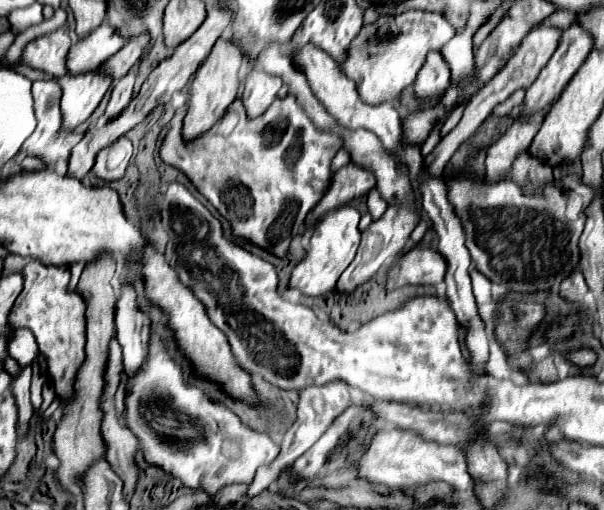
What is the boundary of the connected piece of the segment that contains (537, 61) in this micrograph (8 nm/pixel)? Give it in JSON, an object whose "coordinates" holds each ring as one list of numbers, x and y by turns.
{"coordinates":[[539,26,533,32,527,34,527,38,523,40,523,44,519,46,519,50,513,54,513,58,507,62,507,66,503,68,492,80,475,94,465,106,463,110,463,118,461,122,435,146,435,150,425,158,427,160,427,170,433,176,441,176,443,168,447,166,449,158,455,154,455,150,461,146,461,142,465,142,467,138,471,138,482,122,492,113,493,108,499,103,504,102,512,93,520,88,527,90,535,78,539,76,541,68,549,62,549,58,553,56,557,44,561,38,561,30,553,28,553,26]]}

